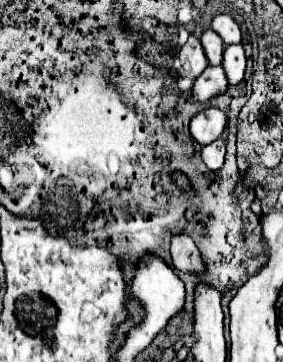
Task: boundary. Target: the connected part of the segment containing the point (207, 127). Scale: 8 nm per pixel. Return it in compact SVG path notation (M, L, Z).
M209 107L209 109L203 109L199 111L191 123L189 123L189 131L191 131L191 137L199 143L199 145L207 145L215 139L221 137L223 129L225 129L225 113L221 109L215 109L215 107Z

